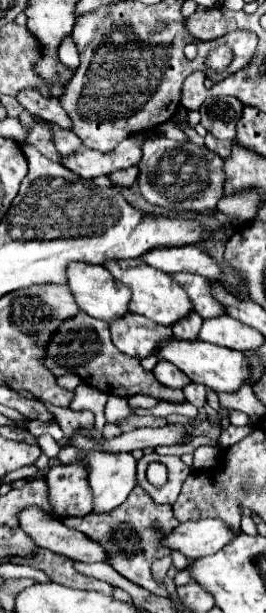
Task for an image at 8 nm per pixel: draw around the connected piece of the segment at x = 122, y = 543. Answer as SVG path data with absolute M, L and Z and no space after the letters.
M135 486L135 490L129 494L129 498L121 506L113 508L111 512L103 512L103 514L91 512L81 518L65 518L63 522L69 528L77 528L79 532L87 534L91 540L99 542L111 554L111 560L109 560L111 566L119 574L123 574L127 580L135 582L137 586L143 586L145 590L149 590L157 596L169 596L165 584L153 580L151 562L169 554L167 548L163 550L159 540L161 540L161 530L171 532L175 526L179 526L177 518L173 516L171 506L155 504L141 486Z

